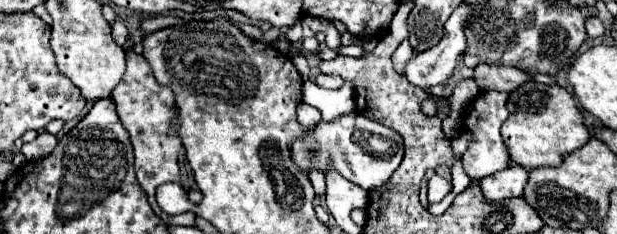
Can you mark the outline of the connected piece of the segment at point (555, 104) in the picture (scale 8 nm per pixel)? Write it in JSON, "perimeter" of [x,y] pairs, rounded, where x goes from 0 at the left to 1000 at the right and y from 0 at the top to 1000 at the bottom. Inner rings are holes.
{"perimeter":[[[848,350],[825,402],[822,470],[825,504],[812,547],[812,581],[818,624],[825,632],[825,675],[851,726],[874,709],[903,709],[909,701],[912,658],[932,650],[958,590],[929,402],[916,376]]]}

